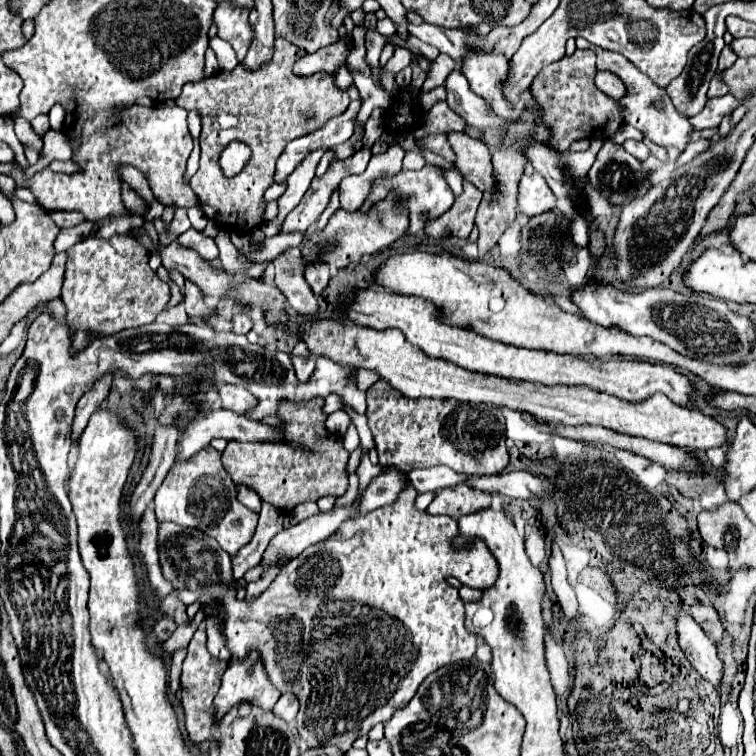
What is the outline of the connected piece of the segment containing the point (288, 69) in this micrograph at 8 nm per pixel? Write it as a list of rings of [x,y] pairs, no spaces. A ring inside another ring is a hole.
[[[276,38],[272,62],[258,72],[246,72],[234,68],[230,72],[220,70],[208,80],[196,84],[184,84],[176,104],[184,110],[196,110],[202,118],[200,134],[200,168],[190,180],[190,188],[198,198],[198,206],[208,220],[218,224],[226,232],[252,232],[264,222],[264,192],[274,182],[276,160],[284,152],[286,144],[294,138],[306,136],[322,128],[330,118],[340,116],[350,98],[336,86],[336,78],[330,72],[314,72],[312,76],[296,76],[292,64],[306,52],[296,48],[284,38]],[[306,112],[314,112],[314,118],[304,118]],[[240,140],[252,148],[252,164],[228,180],[220,172],[220,154],[224,148]]]

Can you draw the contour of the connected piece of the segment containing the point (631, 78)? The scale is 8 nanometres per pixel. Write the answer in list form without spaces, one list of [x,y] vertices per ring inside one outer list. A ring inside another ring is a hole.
[[[578,38],[576,40],[576,46],[578,48],[592,48],[598,56],[598,62],[596,62],[596,68],[598,70],[610,70],[614,72],[616,76],[620,76],[628,88],[626,96],[620,100],[620,104],[624,106],[624,120],[626,124],[638,128],[646,138],[650,138],[654,144],[658,146],[664,146],[664,148],[686,148],[690,142],[692,142],[692,124],[688,122],[688,118],[680,116],[674,106],[672,106],[672,100],[668,98],[666,90],[656,86],[646,74],[642,74],[630,60],[626,60],[622,54],[618,52],[610,52],[610,50],[604,50],[604,48],[598,48],[594,44],[590,44],[588,40],[584,38]]]

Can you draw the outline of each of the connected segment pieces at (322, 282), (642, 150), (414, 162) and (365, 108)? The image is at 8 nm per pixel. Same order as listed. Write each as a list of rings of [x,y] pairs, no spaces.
[[[319,261],[317,263],[307,265],[305,267],[304,276],[306,282],[315,294],[321,294],[330,279],[330,271],[328,264]]]
[[[626,140],[626,142],[622,144],[622,146],[626,150],[626,152],[632,154],[640,161],[646,160],[650,155],[650,151],[647,146],[644,146],[644,142],[634,142],[634,140]]]
[[[408,152],[404,156],[404,170],[420,170],[424,166],[424,156],[422,152]]]
[[[354,74],[354,84],[360,90],[360,94],[364,96],[364,104],[362,104],[360,114],[356,117],[356,123],[364,124],[374,108],[388,108],[392,104],[392,96],[388,92],[384,92],[382,88],[376,88],[370,78]]]

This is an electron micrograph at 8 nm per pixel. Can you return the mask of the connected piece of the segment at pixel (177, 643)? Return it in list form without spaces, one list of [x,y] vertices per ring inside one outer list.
[[[198,612],[196,614],[196,618],[194,620],[190,620],[190,624],[188,626],[178,626],[176,630],[174,630],[174,634],[162,644],[162,648],[164,648],[164,654],[168,654],[168,656],[174,656],[174,652],[176,650],[182,650],[182,648],[186,648],[188,646],[188,642],[192,640],[192,634],[196,632],[196,628],[198,628],[198,624],[200,624],[200,620],[202,620],[204,616],[202,616],[202,612]]]

